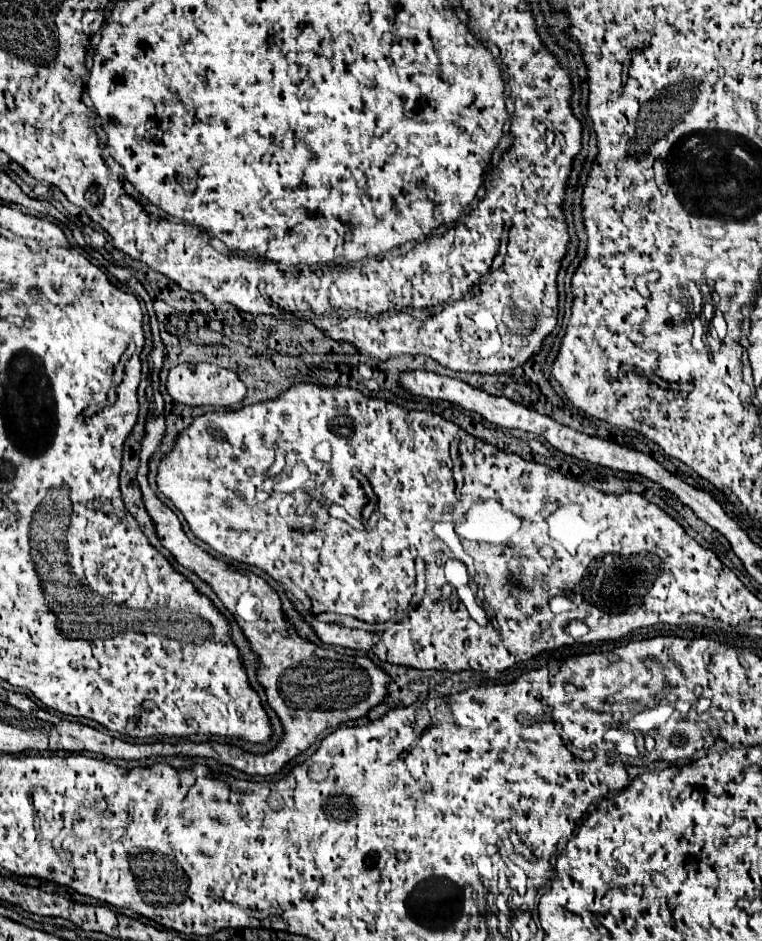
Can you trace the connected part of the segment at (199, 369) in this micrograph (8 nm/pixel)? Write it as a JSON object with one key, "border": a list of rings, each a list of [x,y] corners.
{"border":[[[179,364],[167,374],[167,392],[173,400],[187,406],[217,406],[227,408],[239,404],[245,398],[245,384],[233,370],[217,364]]]}

